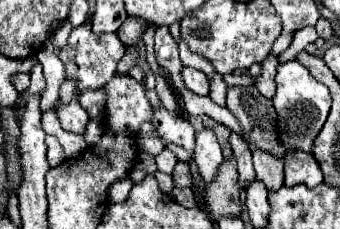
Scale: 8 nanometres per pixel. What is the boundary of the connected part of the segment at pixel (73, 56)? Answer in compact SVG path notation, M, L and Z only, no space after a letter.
M85 22L71 30L67 44L59 50L59 58L65 64L67 78L79 80L79 90L87 88L101 88L105 86L117 72L117 64L125 54L123 42L117 38L117 34L95 34L91 30L91 24Z

